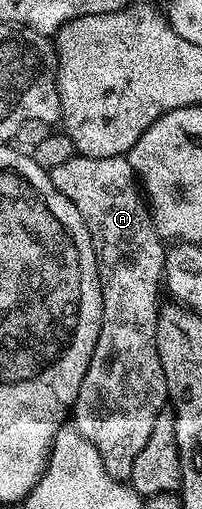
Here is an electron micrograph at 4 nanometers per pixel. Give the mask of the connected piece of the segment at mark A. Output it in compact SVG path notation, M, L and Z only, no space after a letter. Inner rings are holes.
M76 153L49 174L53 185L71 202L77 213L81 213L89 229L103 289L103 320L85 381L81 381L81 389L77 393L73 426L83 434L85 441L93 445L93 449L97 449L105 465L105 473L114 479L127 481L133 473L133 461L137 461L137 453L145 449L153 433L153 421L169 403L155 336L155 322L161 306L159 287L161 291L165 243L155 229L148 201L127 157L85 157Z

